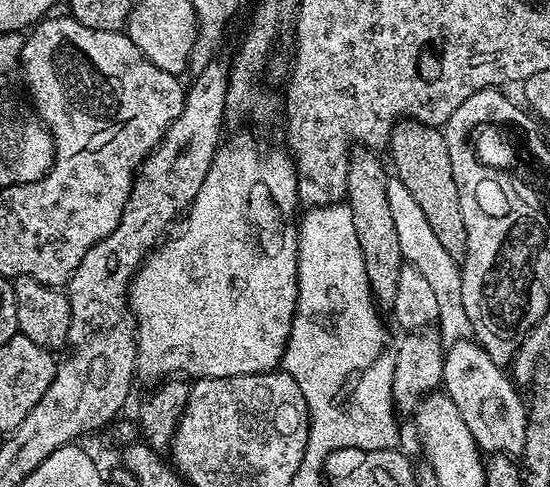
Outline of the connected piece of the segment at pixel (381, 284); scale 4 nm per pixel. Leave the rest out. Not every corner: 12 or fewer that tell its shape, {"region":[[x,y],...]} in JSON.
{"region":[[370,148],[350,154],[344,202],[370,294],[396,300],[404,257],[388,175]]}

